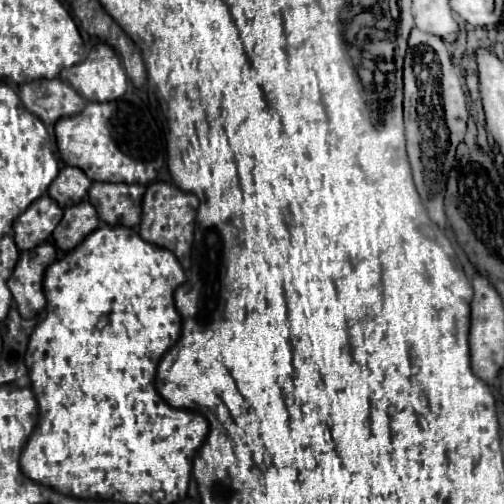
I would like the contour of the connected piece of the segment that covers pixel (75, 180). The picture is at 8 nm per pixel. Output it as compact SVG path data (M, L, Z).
M63 167L57 179L49 185L49 197L55 199L63 209L77 205L91 187L91 181L79 167Z

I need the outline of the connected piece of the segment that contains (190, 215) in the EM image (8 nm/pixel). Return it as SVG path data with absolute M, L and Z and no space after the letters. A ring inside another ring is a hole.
M153 183L143 197L143 219L141 219L141 229L139 229L141 239L145 239L147 243L153 243L157 247L165 247L167 251L173 251L173 255L177 255L177 259L183 263L183 267L187 267L191 243L193 243L197 207L199 207L199 199L195 195L183 193L175 185Z

